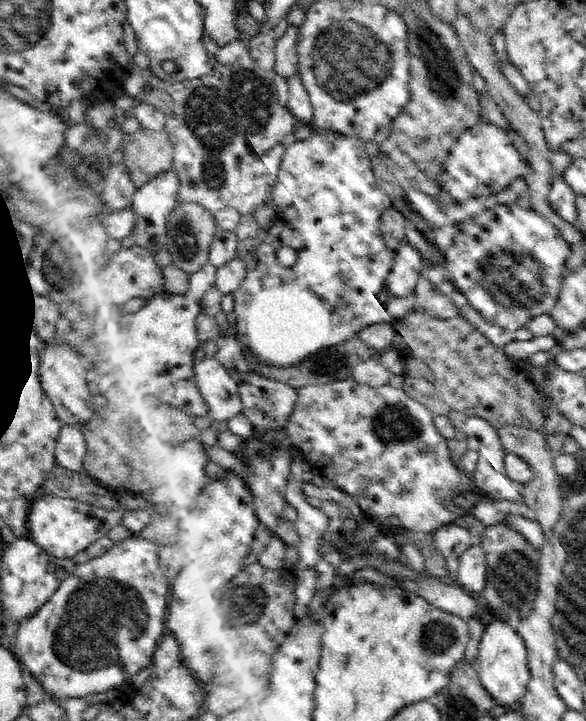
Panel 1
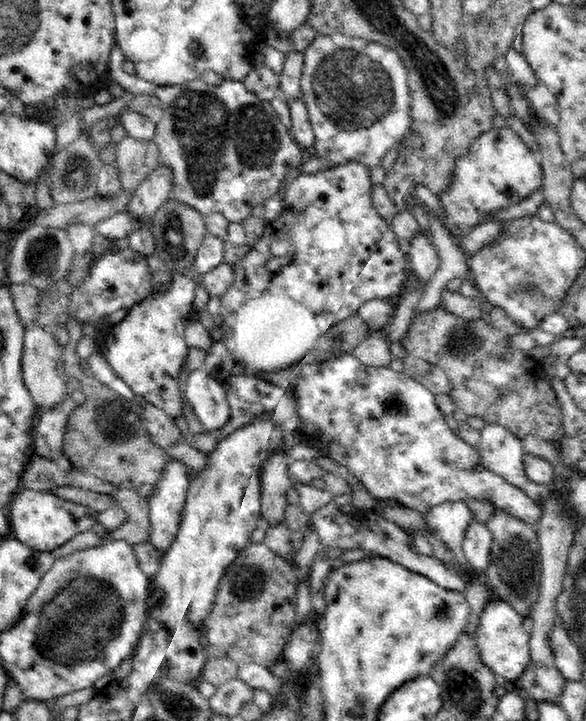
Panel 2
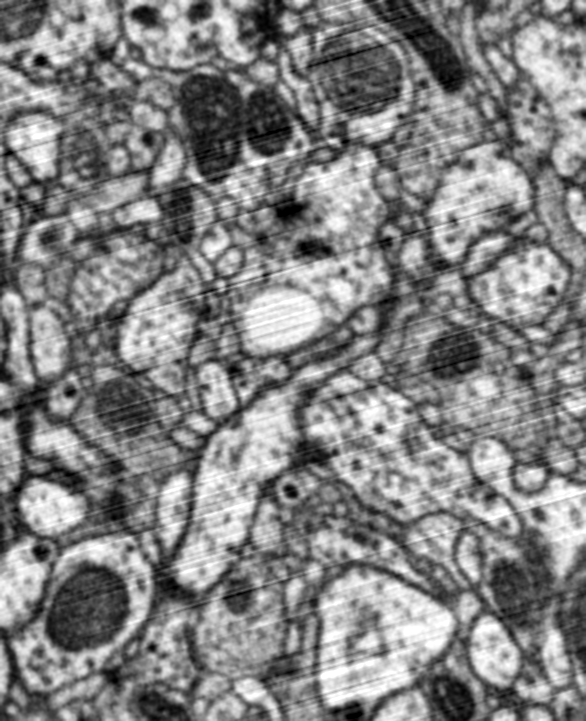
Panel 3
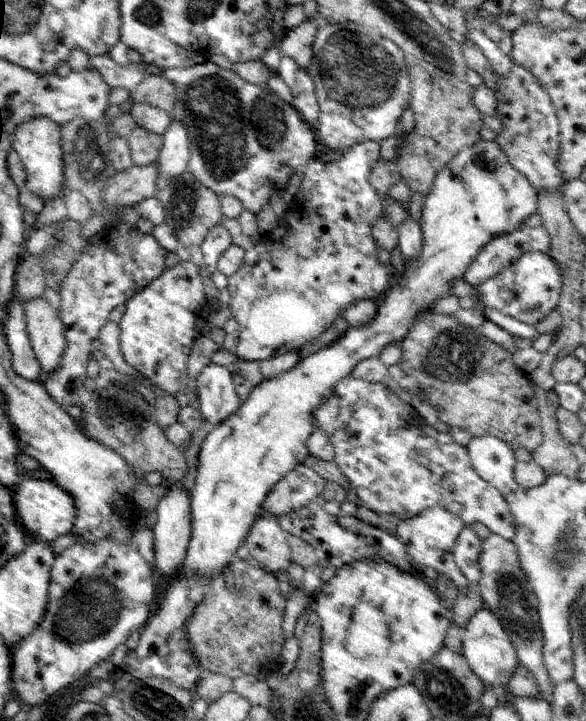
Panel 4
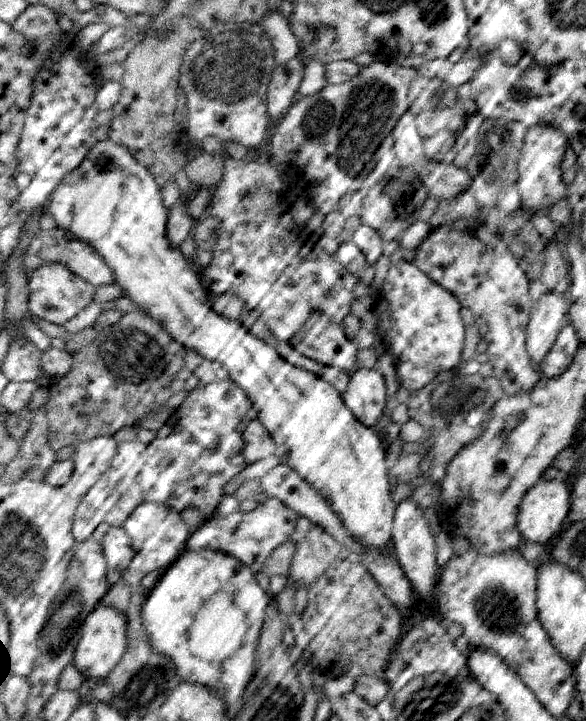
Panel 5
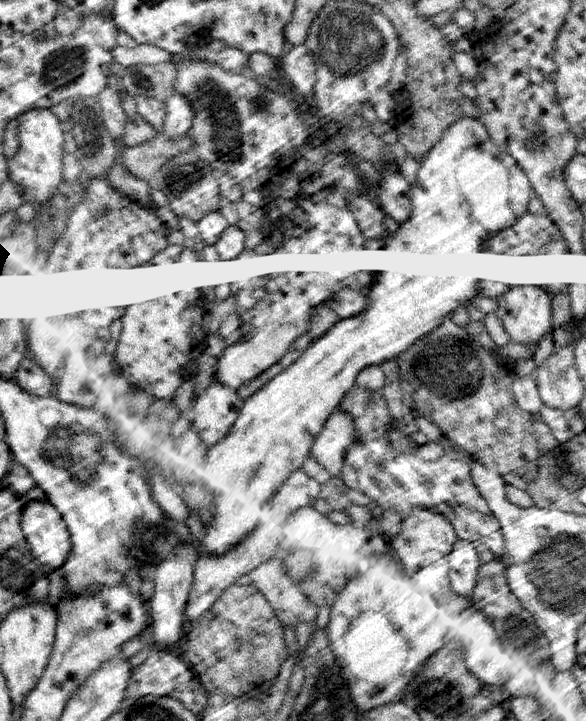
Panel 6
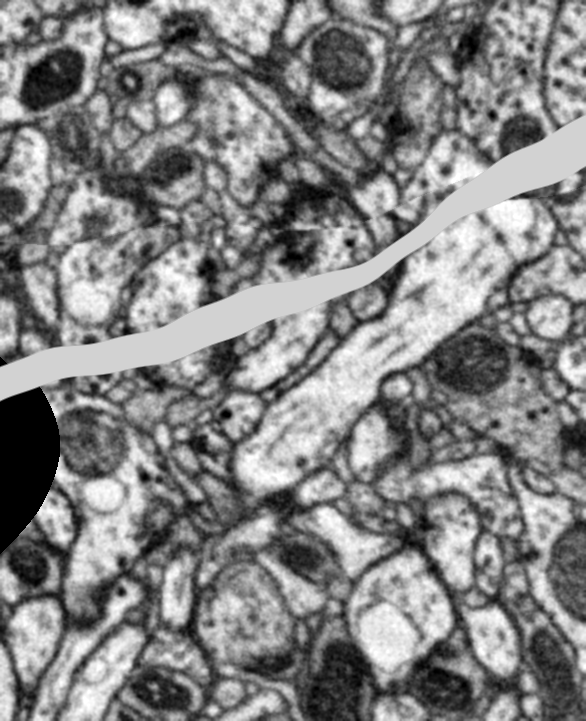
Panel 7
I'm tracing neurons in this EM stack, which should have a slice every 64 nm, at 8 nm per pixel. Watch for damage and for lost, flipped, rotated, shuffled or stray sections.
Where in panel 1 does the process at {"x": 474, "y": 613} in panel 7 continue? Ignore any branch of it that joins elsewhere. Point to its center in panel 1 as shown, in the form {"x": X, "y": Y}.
{"x": 502, "y": 662}

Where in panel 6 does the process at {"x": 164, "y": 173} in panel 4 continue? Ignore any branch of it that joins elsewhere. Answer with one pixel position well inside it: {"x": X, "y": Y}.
{"x": 180, "y": 117}

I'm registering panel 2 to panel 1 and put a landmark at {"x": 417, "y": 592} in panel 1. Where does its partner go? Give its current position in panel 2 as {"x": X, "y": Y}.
{"x": 420, "y": 571}

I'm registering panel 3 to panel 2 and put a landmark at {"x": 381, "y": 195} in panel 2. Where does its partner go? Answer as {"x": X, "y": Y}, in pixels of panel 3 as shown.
{"x": 389, "y": 181}

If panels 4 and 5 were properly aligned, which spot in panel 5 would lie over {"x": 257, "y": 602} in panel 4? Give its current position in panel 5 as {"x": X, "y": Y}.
{"x": 328, "y": 602}

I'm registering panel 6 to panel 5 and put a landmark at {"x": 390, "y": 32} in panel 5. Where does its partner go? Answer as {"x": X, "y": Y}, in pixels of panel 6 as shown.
{"x": 189, "y": 21}

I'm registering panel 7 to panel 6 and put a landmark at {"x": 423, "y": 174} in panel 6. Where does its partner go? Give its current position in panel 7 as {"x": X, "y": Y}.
{"x": 414, "y": 188}

